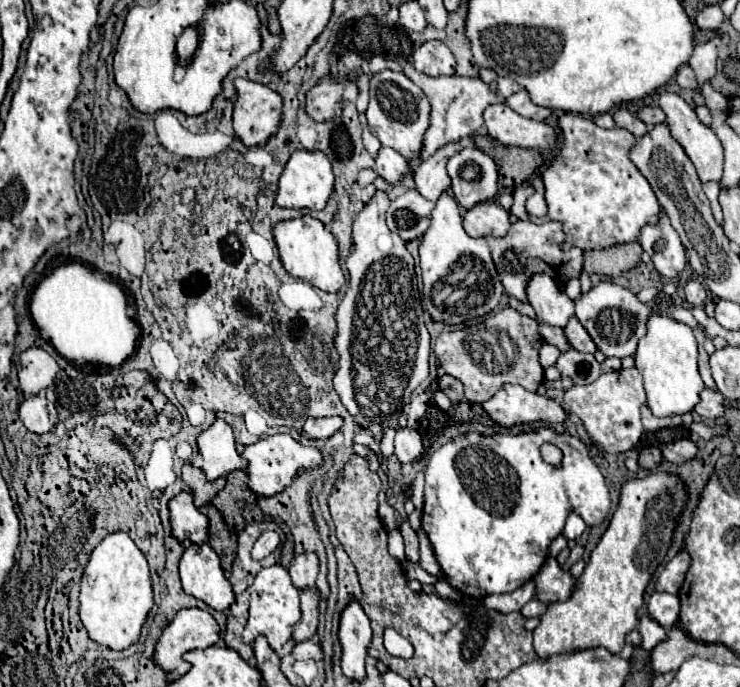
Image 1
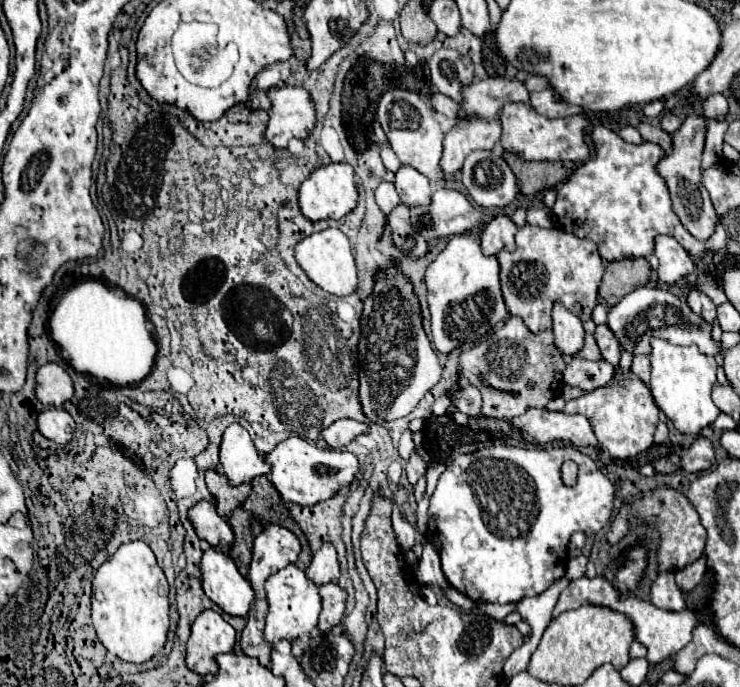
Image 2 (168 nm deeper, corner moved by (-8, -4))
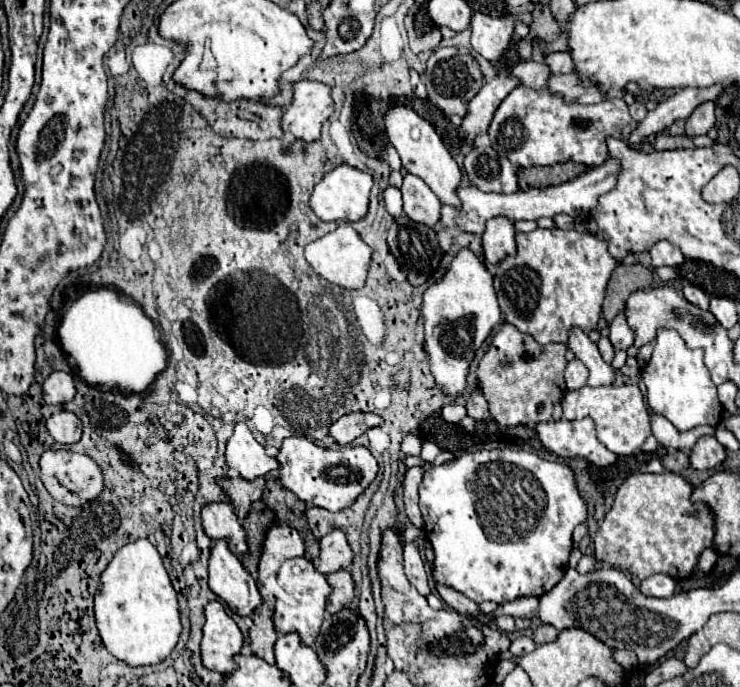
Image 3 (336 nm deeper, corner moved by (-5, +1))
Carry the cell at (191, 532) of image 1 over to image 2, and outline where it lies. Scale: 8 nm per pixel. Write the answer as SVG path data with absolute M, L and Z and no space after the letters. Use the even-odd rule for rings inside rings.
M200 501L190 509L190 521L194 523L194 529L200 539L208 541L214 549L228 553L234 543L234 531L230 523L220 517L214 509L214 503Z

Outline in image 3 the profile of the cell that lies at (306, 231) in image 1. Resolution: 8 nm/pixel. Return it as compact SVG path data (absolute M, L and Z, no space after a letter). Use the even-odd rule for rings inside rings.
M343 224L331 232L327 232L323 238L307 244L305 246L305 260L309 262L313 272L319 274L321 278L325 278L327 282L337 284L347 290L353 290L353 288L365 286L367 266L371 260L371 248L359 238L359 234L349 224Z

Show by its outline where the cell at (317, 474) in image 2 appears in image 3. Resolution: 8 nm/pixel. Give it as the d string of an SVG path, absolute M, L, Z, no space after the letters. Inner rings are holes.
M305 436L285 438L279 448L277 462L281 464L279 480L287 490L291 490L305 504L321 506L331 512L351 506L355 496L359 496L379 472L377 460L363 446L343 446L339 450L329 450L313 444Z

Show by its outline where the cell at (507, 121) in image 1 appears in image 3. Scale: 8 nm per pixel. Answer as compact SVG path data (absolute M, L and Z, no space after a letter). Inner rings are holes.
M515 86L497 108L487 136L491 146L501 156L507 156L515 166L551 166L567 160L581 162L585 166L599 166L607 160L605 136L611 134L615 138L627 140L635 128L637 122L631 118L623 98L583 106L571 102L567 104L561 96L551 96L547 90Z

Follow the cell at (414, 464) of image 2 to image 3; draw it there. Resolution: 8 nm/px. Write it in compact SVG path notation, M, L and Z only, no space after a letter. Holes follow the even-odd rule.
M413 466L405 472L403 478L403 502L405 502L405 514L411 520L411 524L419 530L423 530L423 518L419 510L419 484L423 478L423 470L419 466Z

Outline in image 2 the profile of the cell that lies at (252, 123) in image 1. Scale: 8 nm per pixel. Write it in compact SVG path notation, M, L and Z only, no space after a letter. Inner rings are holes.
M274 87L274 89L268 91L268 95L272 99L270 123L268 123L268 129L266 129L268 143L278 147L278 149L286 149L286 145L292 137L306 139L316 125L316 107L314 107L310 93L302 87Z

